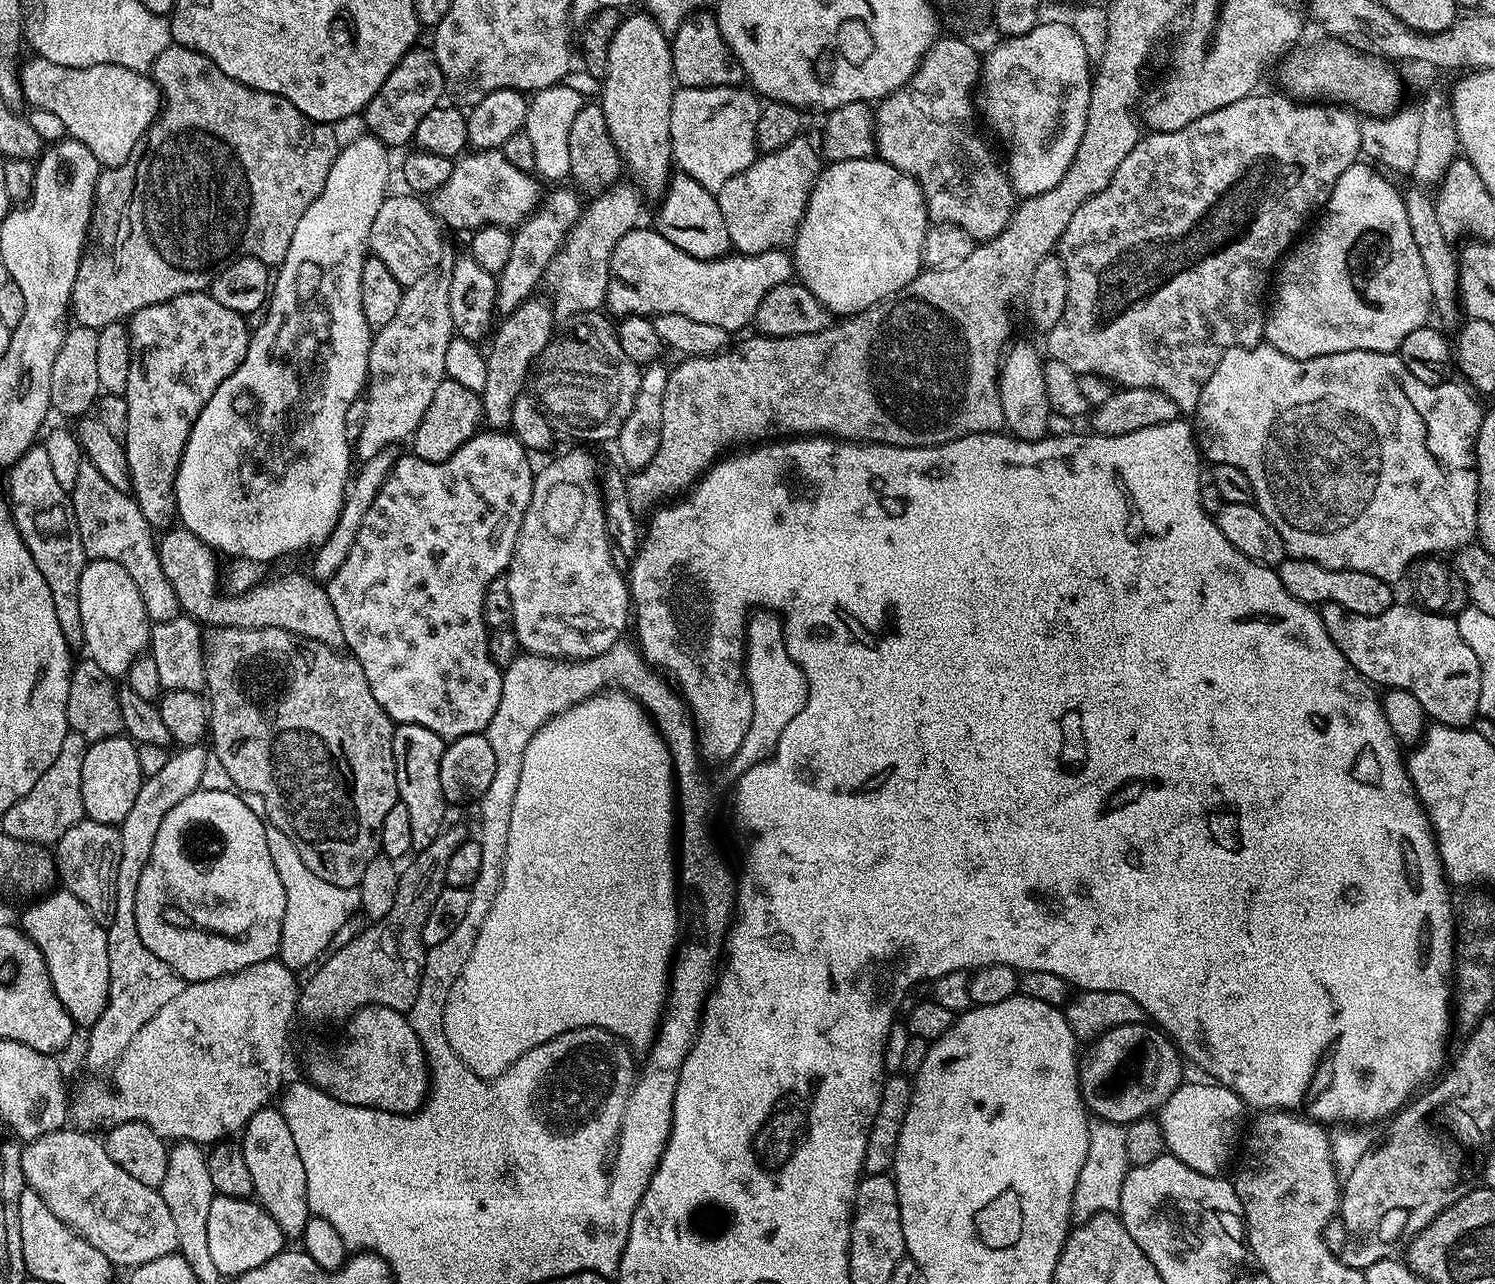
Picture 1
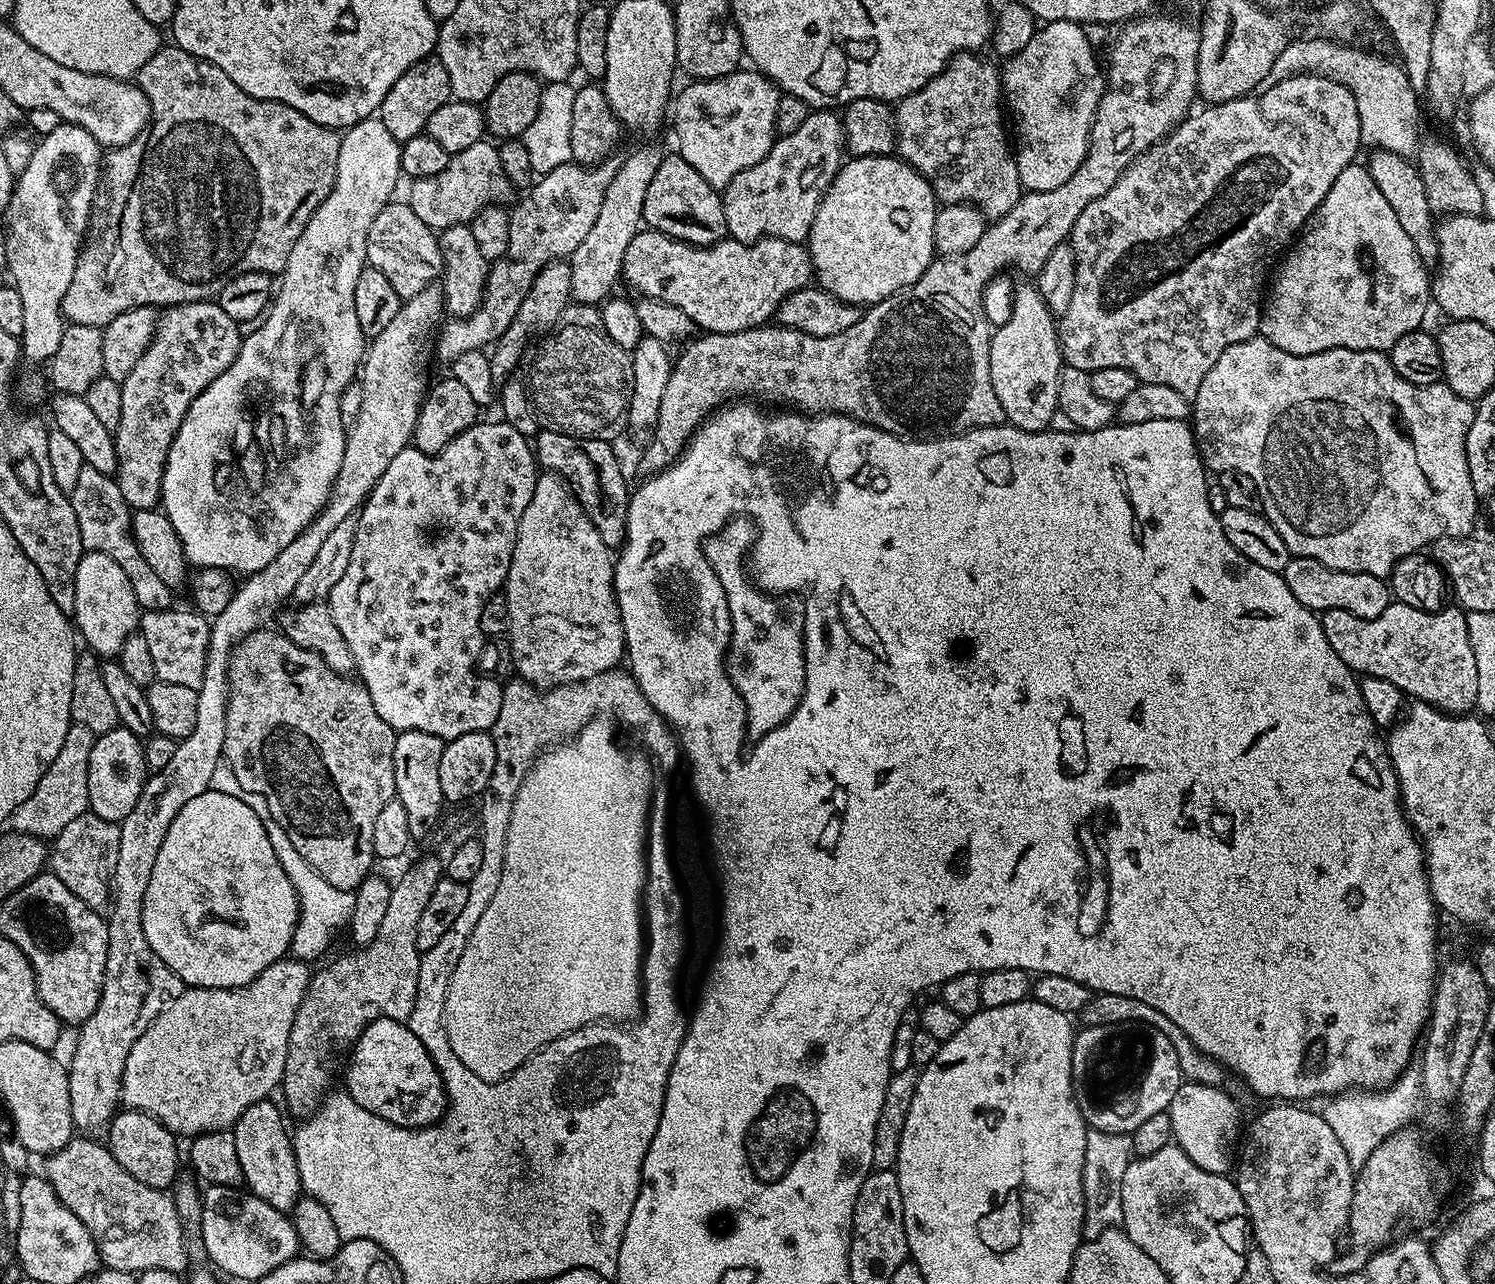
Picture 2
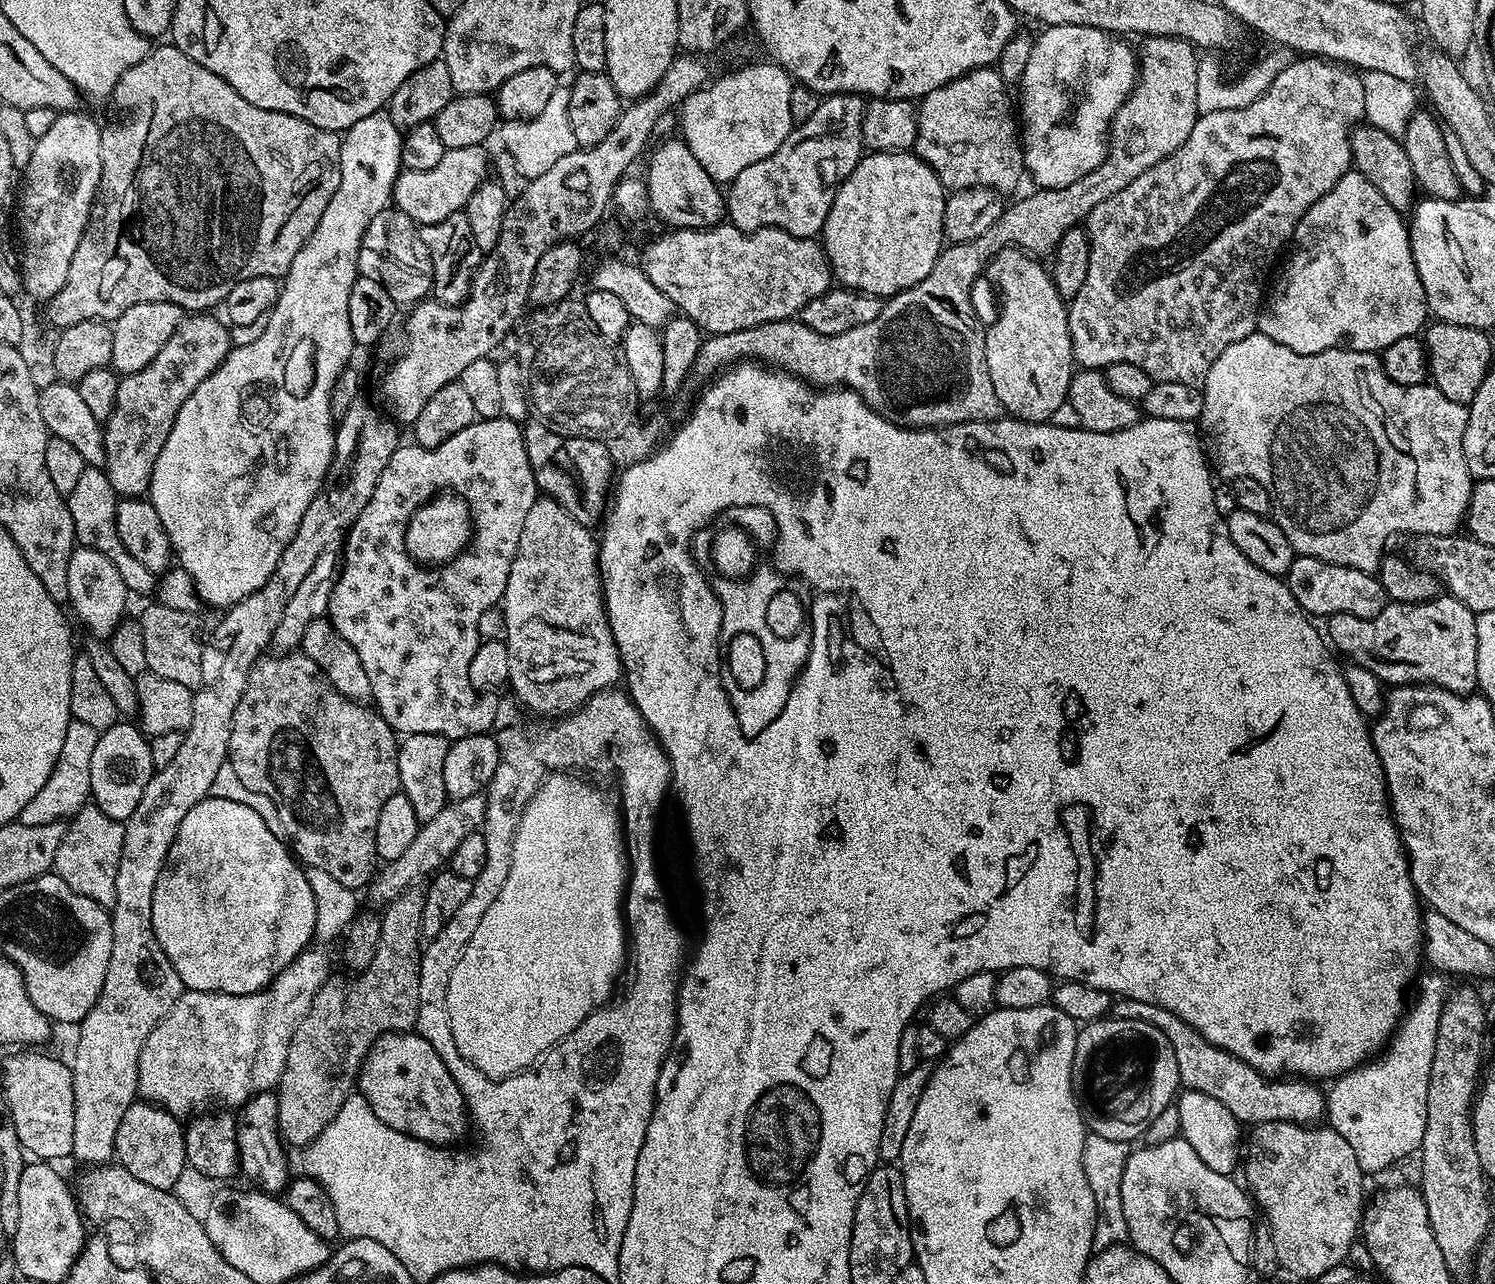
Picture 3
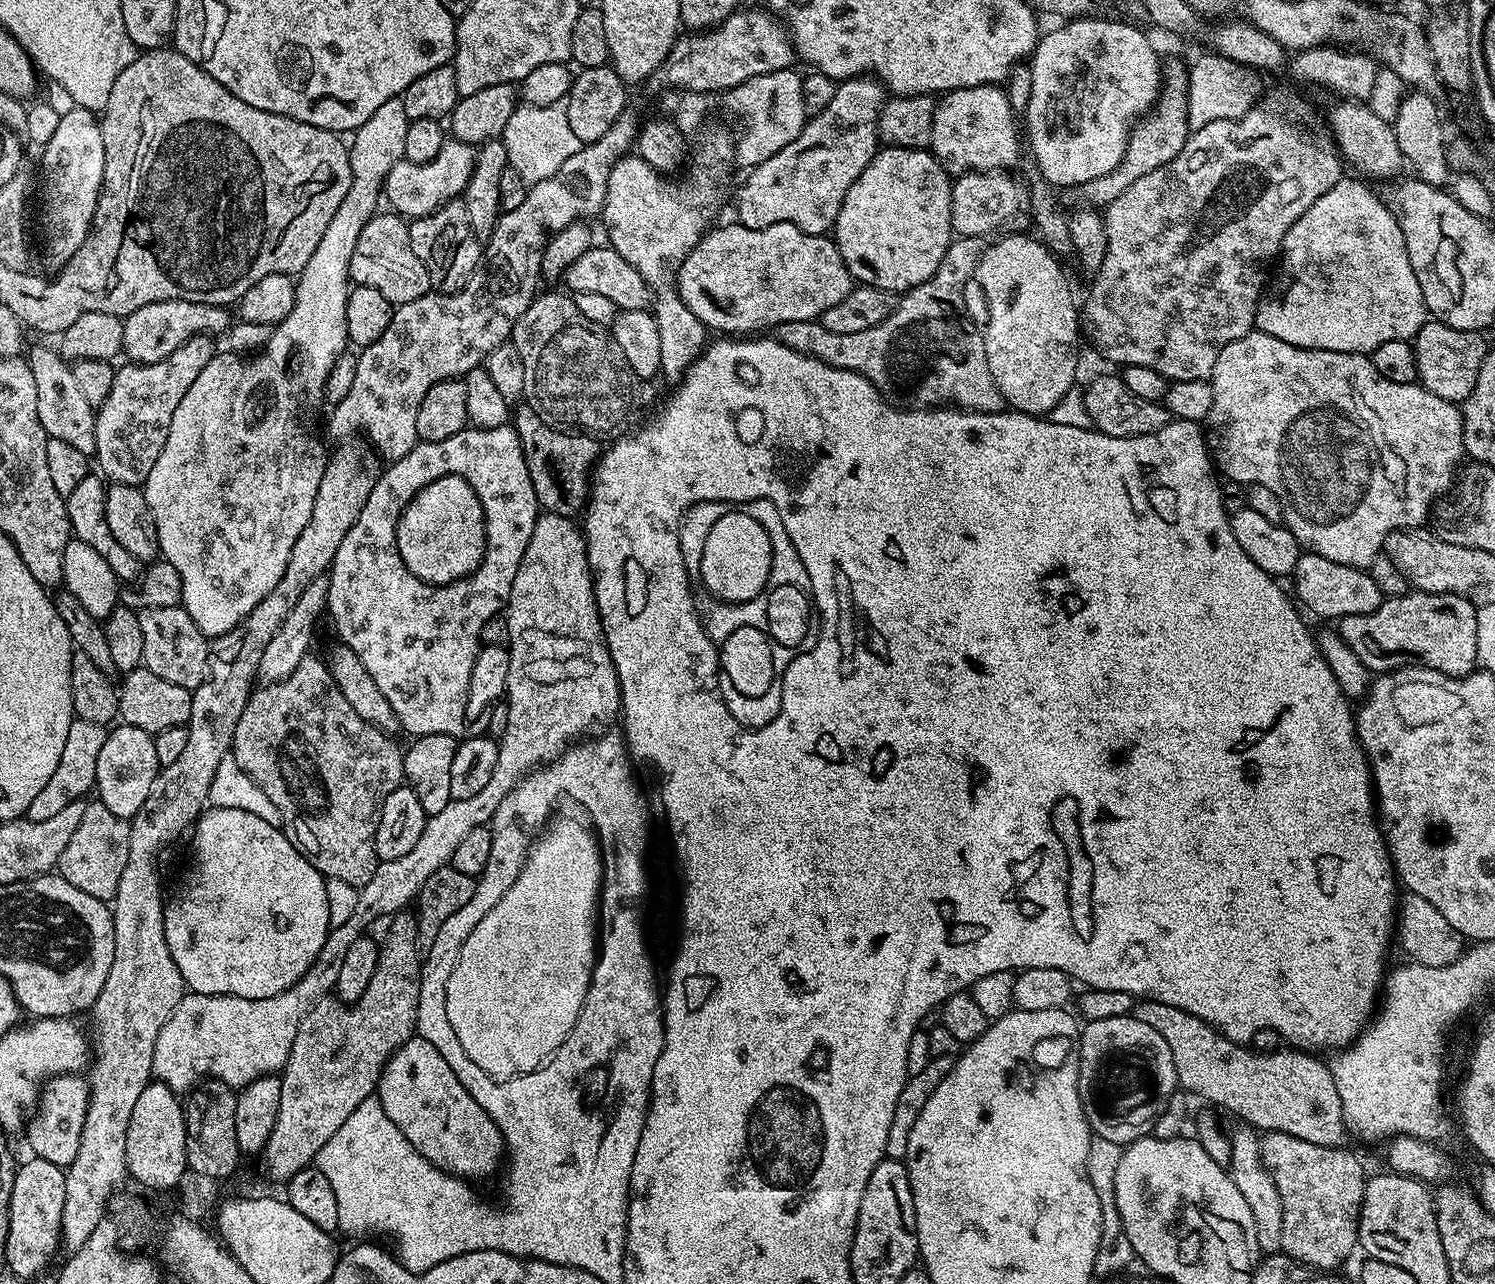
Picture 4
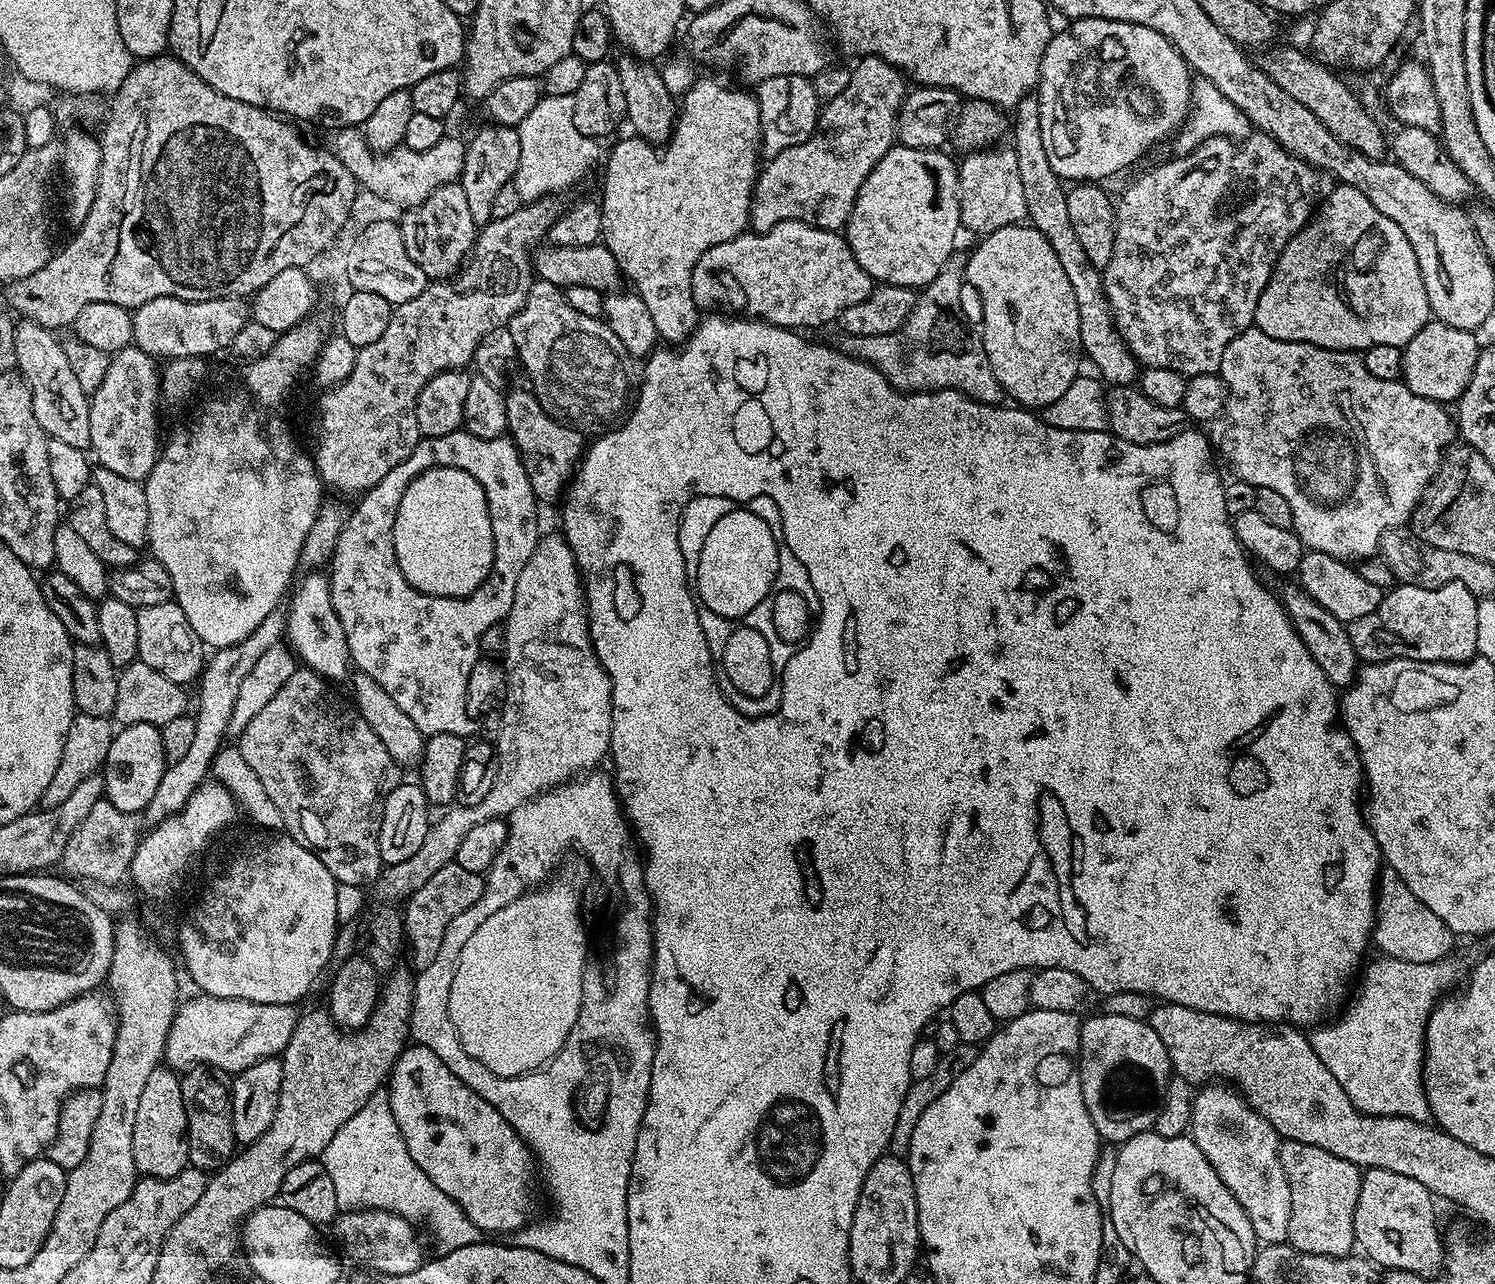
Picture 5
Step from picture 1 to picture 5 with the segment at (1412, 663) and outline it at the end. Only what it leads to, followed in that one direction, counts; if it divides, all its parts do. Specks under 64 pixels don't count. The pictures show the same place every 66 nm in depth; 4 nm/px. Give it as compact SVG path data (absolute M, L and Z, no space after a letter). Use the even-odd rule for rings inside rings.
M1446 582L1437 588L1397 583L1380 597L1378 610L1347 625L1357 657L1369 664L1387 660L1425 660L1464 664L1477 655L1477 596L1462 582Z

